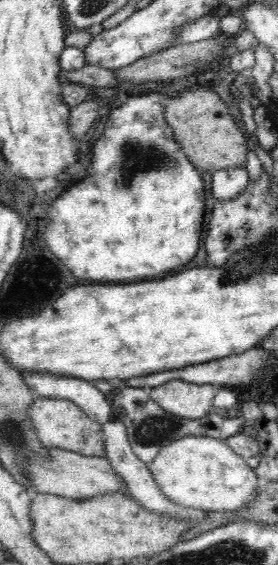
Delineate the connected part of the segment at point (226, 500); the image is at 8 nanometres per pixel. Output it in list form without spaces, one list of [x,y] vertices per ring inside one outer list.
[[[184,436],[160,448],[149,463],[151,474],[172,503],[208,511],[236,511],[250,503],[262,482],[247,460],[221,439]]]

